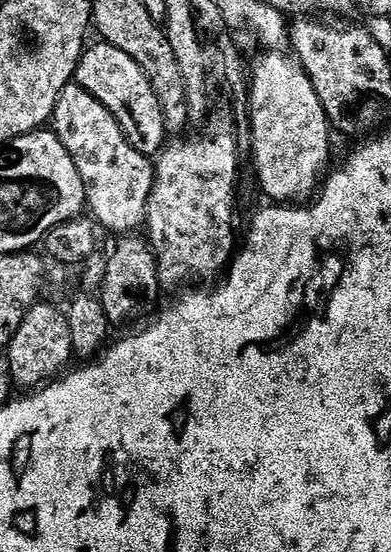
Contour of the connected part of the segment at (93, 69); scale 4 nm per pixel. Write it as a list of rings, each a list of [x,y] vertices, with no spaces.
[[[100,40],[97,43],[97,46],[89,45],[80,57],[75,85],[80,86],[111,112],[116,123],[120,125],[120,131],[138,153],[145,156],[159,155],[166,145],[166,133],[163,128],[163,110],[154,88],[139,64],[130,56],[106,41]]]

